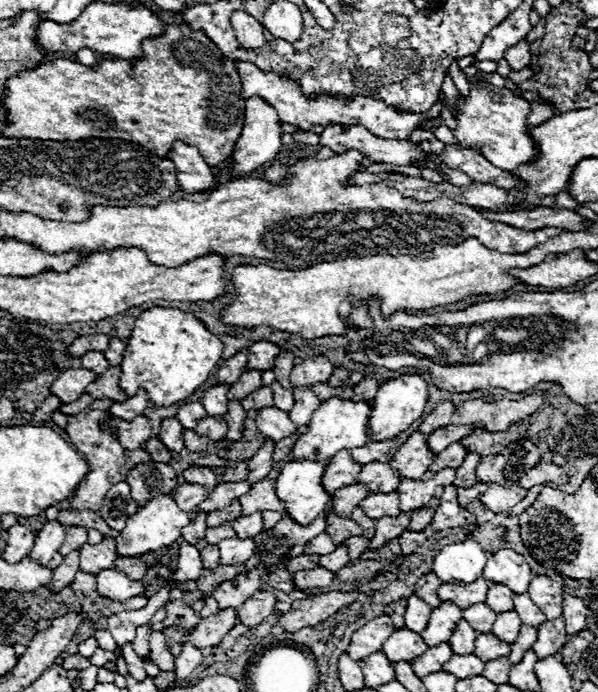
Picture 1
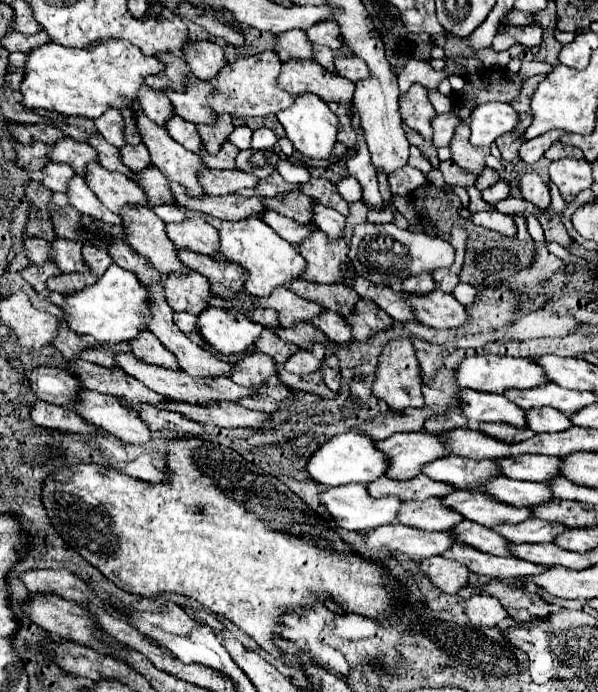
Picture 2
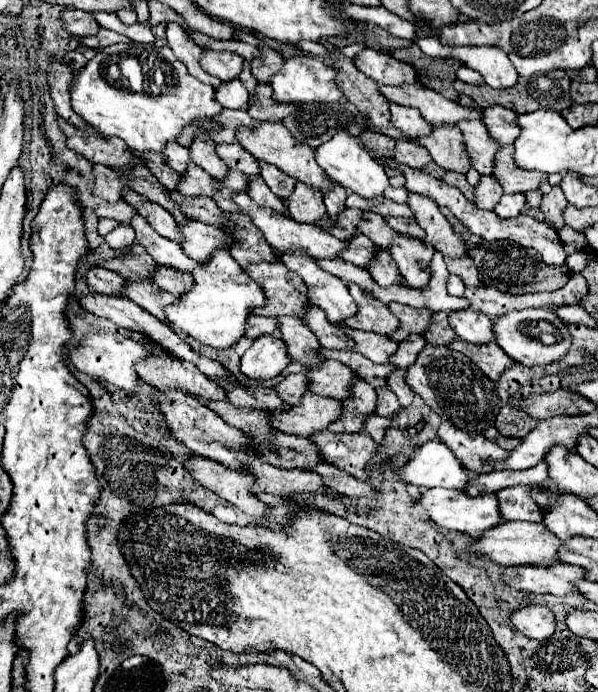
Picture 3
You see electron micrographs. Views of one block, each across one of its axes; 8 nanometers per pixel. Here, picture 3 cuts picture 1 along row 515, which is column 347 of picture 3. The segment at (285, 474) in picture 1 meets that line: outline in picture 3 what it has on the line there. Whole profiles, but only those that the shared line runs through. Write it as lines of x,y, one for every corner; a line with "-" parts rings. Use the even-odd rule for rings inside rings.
290,252
282,254
280,260
306,282
310,304
320,306
332,324
344,324
344,320
356,316
358,306
350,296
348,286
338,276
318,268
314,258
300,252

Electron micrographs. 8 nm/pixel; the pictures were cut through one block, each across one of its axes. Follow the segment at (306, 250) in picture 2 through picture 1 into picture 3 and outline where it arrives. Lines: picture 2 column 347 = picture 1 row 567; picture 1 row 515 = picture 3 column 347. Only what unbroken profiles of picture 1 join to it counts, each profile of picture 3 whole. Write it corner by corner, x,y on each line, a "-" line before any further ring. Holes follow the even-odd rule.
348,284
352,298
358,304
358,316
354,316
352,320
346,320
346,326
352,330
362,330
362,332
376,332
376,334
386,334
390,336
392,332
398,330
400,322
398,318
390,312
390,308
386,304
380,304
378,300
374,304
370,304
370,300
366,300
362,296
362,290
356,284

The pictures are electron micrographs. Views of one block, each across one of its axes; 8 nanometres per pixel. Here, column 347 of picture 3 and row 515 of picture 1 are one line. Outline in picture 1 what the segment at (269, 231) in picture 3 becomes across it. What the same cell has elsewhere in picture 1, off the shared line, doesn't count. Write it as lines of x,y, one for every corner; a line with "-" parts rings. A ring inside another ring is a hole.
266,478
256,482
248,494
240,496
240,506
242,506
242,516
250,516
252,512
264,512
264,510
276,510
276,512
284,510
284,506
276,496
274,482

